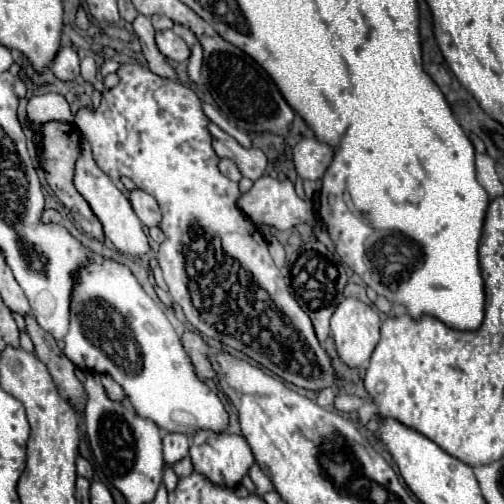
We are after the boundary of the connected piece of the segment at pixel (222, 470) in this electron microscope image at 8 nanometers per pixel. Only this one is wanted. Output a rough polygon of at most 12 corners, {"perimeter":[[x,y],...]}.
{"perimeter":[[199,430],[195,472],[237,486],[255,462],[243,436]]}

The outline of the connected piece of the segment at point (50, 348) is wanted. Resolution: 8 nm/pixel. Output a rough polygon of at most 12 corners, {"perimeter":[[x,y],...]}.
{"perimeter":[[25,314],[37,358],[47,366],[61,396],[83,410],[85,390],[75,364],[55,338]]}

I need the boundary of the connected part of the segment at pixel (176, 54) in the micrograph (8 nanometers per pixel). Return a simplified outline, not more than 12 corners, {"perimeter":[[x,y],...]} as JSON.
{"perimeter":[[173,30],[157,32],[161,54],[173,62],[191,56],[185,40]]}

